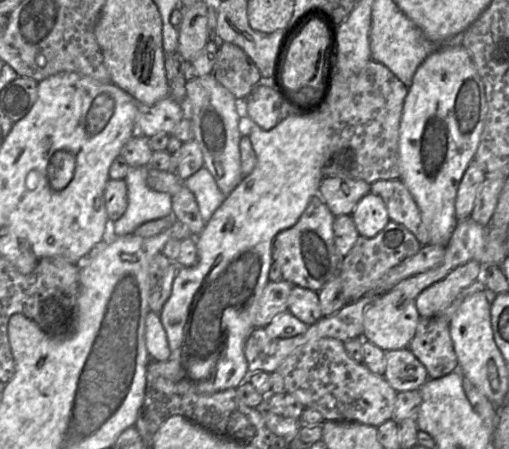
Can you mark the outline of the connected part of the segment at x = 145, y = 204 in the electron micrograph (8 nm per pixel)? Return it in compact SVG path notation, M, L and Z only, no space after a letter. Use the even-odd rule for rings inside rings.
M150 165L130 167L124 181L127 185L128 206L125 213L108 226L103 238L78 261L79 267L87 265L114 236L131 234L141 224L160 219L172 213L171 195L154 191L147 185Z

